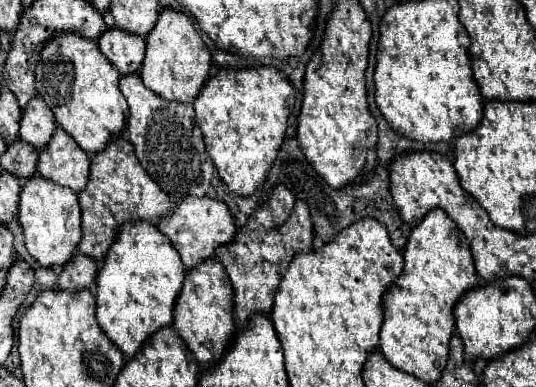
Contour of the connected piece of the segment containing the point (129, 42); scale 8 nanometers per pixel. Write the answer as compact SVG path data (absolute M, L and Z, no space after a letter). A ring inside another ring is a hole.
M119 28L107 30L99 40L99 50L121 74L137 74L145 58L145 40Z

